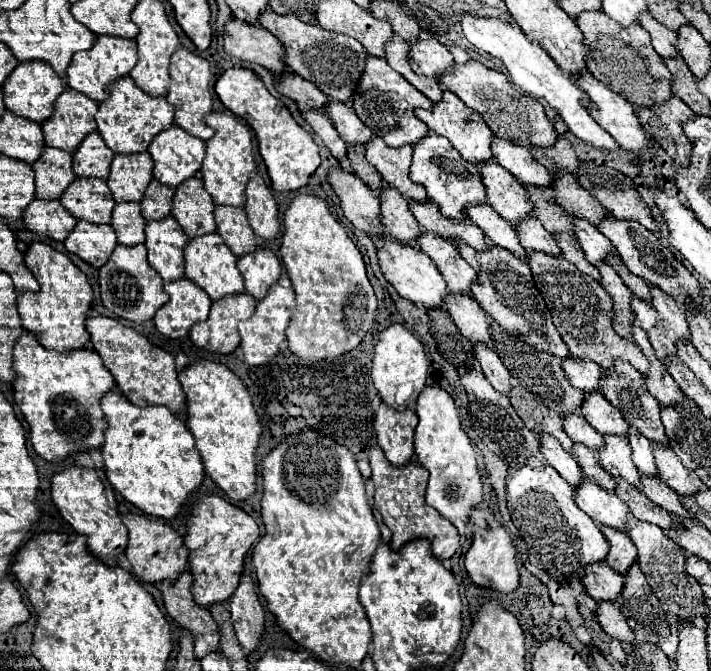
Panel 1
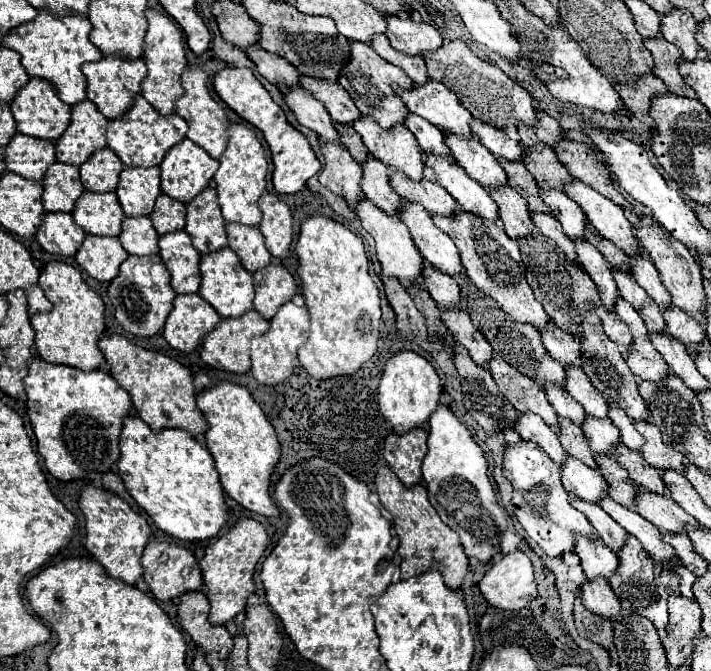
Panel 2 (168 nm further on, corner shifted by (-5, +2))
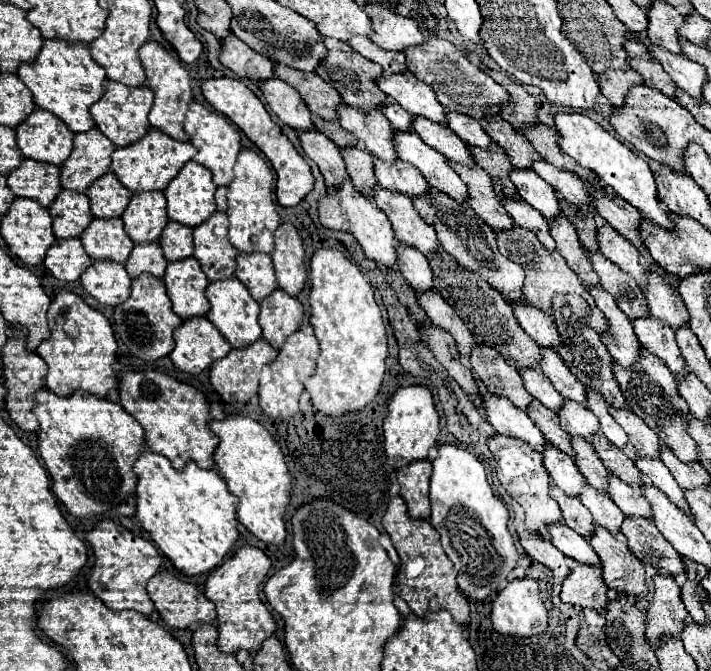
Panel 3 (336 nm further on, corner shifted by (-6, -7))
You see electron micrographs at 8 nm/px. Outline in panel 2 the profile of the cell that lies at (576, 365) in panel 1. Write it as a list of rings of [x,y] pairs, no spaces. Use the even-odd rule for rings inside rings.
[[[553,322],[541,330],[541,338],[543,344],[547,348],[547,352],[559,360],[565,368],[567,366],[575,366],[579,364],[581,358],[581,342],[577,336],[567,334],[565,330],[559,330]]]

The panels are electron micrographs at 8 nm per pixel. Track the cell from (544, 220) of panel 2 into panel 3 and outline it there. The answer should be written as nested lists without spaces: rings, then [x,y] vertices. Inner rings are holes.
[[[502,199],[502,205],[516,225],[532,231],[546,249],[556,249],[556,243],[548,231],[548,221],[540,213],[536,213],[534,207],[530,207],[522,199]]]

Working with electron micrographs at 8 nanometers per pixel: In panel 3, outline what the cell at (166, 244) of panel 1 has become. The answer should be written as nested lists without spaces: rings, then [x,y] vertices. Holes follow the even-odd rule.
[[[194,257],[168,263],[164,285],[166,285],[168,297],[172,299],[172,311],[182,321],[204,317],[208,313],[210,303],[204,293],[208,283],[210,281],[202,273],[200,263]]]

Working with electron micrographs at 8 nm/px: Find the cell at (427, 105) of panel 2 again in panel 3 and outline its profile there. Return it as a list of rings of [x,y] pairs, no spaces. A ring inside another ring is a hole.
[[[382,73],[380,77],[376,77],[376,85],[380,87],[380,91],[396,99],[408,113],[422,115],[436,123],[446,125],[446,111],[440,103],[436,103],[432,87],[426,87],[412,73],[400,73],[400,75]]]

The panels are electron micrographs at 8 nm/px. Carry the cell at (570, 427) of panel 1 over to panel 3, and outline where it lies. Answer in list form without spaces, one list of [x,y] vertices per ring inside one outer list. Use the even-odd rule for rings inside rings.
[[[522,367],[520,375],[524,379],[526,391],[534,399],[538,399],[544,407],[548,407],[552,411],[560,409],[560,405],[564,403],[564,397],[552,387],[552,383],[548,381],[548,377],[542,371],[536,371],[536,369],[530,369],[530,367]]]

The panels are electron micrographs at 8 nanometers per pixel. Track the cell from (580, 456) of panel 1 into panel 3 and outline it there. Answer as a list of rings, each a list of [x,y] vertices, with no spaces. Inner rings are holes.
[[[536,399],[532,401],[532,407],[528,409],[528,417],[538,425],[538,429],[546,435],[546,439],[558,447],[560,451],[564,451],[566,455],[572,455],[572,447],[570,447],[570,435],[566,431],[560,429],[560,421],[558,415],[552,409],[546,409],[542,403],[538,403]]]

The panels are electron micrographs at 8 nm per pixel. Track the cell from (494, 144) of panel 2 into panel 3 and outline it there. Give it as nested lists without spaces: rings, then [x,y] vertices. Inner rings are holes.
[[[448,111],[448,127],[468,145],[476,145],[482,149],[488,149],[492,145],[490,137],[486,135],[486,131],[478,123],[478,119],[470,119],[464,113]]]

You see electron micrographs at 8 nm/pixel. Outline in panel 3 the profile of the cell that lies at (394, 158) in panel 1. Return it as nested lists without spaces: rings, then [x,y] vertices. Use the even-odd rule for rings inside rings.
[[[346,103],[338,105],[338,119],[340,125],[354,133],[358,139],[366,143],[366,149],[380,157],[382,161],[396,161],[396,151],[392,141],[392,127],[388,119],[384,119],[382,111],[356,111],[356,107],[348,107]]]

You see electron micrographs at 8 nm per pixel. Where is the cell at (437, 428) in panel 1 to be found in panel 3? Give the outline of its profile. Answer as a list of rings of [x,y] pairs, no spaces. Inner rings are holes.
[[[442,445],[432,465],[430,523],[440,533],[440,543],[458,571],[458,589],[470,601],[484,601],[504,589],[510,571],[520,559],[514,537],[508,531],[508,509],[492,493],[484,465],[472,453],[456,445]]]

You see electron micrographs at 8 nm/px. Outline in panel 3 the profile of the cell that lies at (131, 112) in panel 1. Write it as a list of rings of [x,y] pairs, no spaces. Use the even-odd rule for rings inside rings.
[[[150,127],[144,139],[114,151],[110,169],[118,177],[118,181],[132,193],[164,191],[164,187],[168,187],[168,183],[178,175],[180,167],[184,167],[184,163],[188,163],[194,155],[196,155],[196,147],[192,143],[180,143],[180,141],[168,139],[168,135]]]

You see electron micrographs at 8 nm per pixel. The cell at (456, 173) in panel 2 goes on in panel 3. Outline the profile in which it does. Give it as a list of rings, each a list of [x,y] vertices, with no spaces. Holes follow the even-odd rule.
[[[396,131],[396,139],[392,139],[392,143],[396,143],[398,159],[412,163],[432,187],[466,205],[466,185],[446,163],[442,153],[420,141],[412,131]]]

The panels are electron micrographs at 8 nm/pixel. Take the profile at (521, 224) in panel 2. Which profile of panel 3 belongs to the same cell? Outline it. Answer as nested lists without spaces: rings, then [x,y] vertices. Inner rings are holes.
[[[448,161],[448,165],[454,167],[454,171],[460,175],[460,179],[468,187],[468,205],[476,211],[476,215],[488,223],[492,229],[510,229],[514,223],[504,211],[490,177],[484,175],[480,167],[464,167],[460,163]]]

